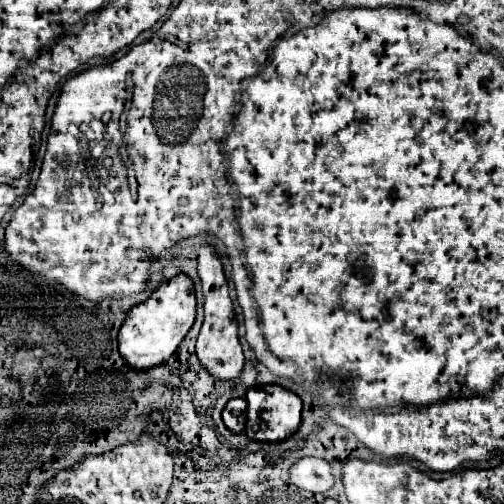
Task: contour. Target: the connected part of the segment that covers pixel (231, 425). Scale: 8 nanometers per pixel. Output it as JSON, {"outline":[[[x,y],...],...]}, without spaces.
{"outline":[[[232,398],[224,410],[222,410],[222,420],[226,424],[226,428],[234,434],[240,434],[244,430],[244,422],[246,422],[246,400],[244,398]]]}

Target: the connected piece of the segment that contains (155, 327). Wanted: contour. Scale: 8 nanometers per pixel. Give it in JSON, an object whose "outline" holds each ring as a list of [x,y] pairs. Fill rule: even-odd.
{"outline":[[[176,274],[170,280],[162,282],[146,302],[130,308],[120,334],[120,354],[138,370],[148,370],[158,362],[166,362],[170,354],[178,348],[186,332],[190,330],[196,316],[196,292],[194,284],[186,274]]]}

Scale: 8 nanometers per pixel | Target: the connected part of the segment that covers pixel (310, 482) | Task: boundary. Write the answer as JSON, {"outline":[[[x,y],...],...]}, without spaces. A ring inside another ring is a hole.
{"outline":[[[314,456],[300,458],[290,468],[290,480],[300,490],[308,490],[308,492],[326,492],[334,486],[334,476],[332,476],[330,464],[322,458],[314,458]]]}

